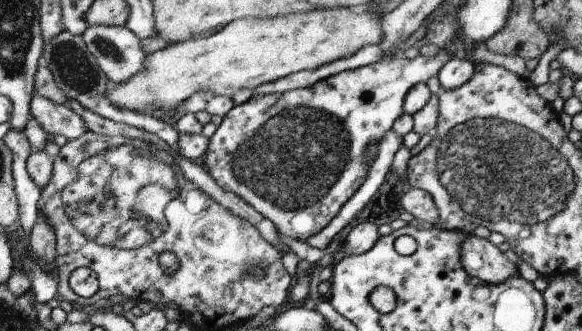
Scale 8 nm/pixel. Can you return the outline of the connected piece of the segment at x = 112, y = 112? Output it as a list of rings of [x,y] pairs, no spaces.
[[[66,29],[60,31],[55,37],[48,39],[43,43],[43,56],[41,62],[52,73],[58,88],[64,92],[69,101],[76,101],[84,108],[103,116],[105,119],[113,120],[117,123],[126,123],[127,125],[139,128],[140,130],[156,135],[161,141],[164,141],[174,152],[179,152],[179,132],[174,125],[166,123],[166,119],[158,119],[154,116],[140,114],[136,111],[119,109],[106,98],[108,77],[102,72],[96,62],[93,54],[90,54],[83,35],[76,36]]]

